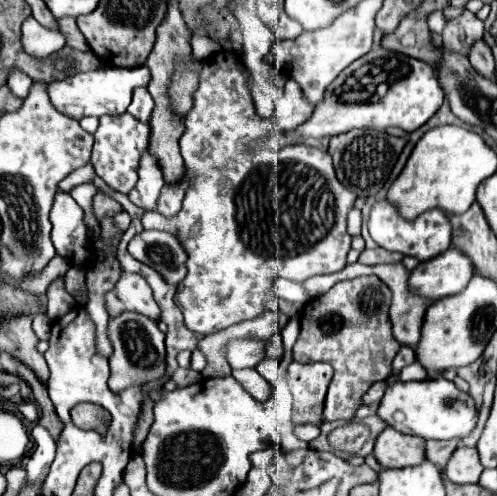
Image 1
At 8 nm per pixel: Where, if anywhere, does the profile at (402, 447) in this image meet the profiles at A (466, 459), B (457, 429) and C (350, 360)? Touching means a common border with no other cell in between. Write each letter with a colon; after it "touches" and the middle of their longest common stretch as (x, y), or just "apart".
A: apart
B: touches (406, 434)
C: apart

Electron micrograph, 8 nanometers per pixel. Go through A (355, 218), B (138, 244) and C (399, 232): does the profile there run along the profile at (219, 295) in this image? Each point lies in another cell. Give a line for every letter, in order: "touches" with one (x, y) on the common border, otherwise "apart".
A: touches (346, 223)
B: touches (180, 246)
C: apart

